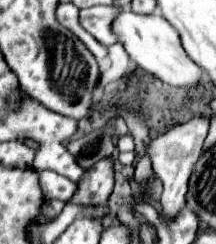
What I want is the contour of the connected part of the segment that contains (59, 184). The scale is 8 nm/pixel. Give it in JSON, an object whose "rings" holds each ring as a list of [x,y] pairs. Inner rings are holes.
{"rings":[[[44,169],[44,171],[38,171],[38,177],[40,177],[40,187],[42,187],[42,193],[46,199],[68,201],[70,195],[74,195],[74,191],[76,191],[76,183],[56,171]]]}

